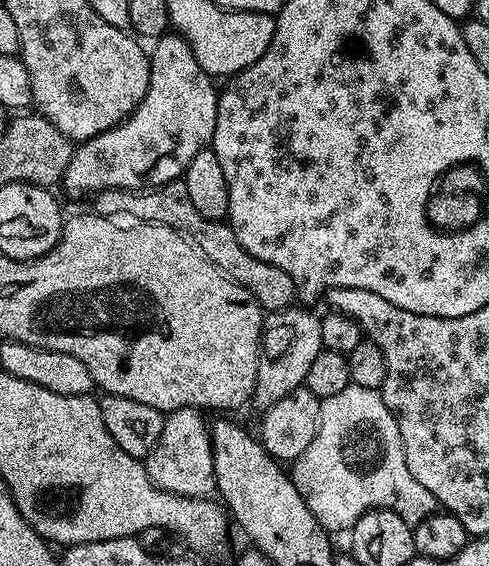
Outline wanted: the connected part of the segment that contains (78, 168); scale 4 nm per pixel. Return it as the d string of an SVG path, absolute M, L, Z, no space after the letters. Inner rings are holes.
M166 32L164 37L156 38L154 45L157 46L149 53L149 90L135 111L114 129L103 131L74 148L63 178L63 186L71 196L96 195L105 189L141 191L150 184L149 173L165 173L165 181L176 181L184 178L185 168L201 149L210 148L219 96L218 86L213 86L214 78L199 65L188 42L178 32Z

